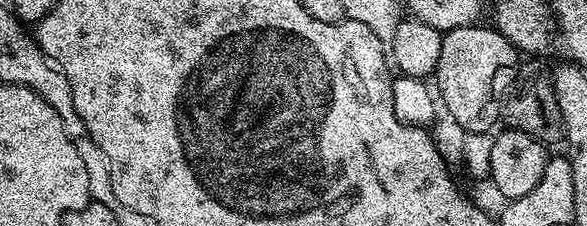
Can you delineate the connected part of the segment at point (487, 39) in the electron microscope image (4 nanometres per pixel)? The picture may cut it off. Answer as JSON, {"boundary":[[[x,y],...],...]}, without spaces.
{"boundary":[[[475,24],[447,30],[440,44],[440,60],[436,71],[437,93],[446,105],[456,125],[466,134],[488,133],[499,125],[502,101],[518,74],[520,52],[500,33],[489,25]]]}

